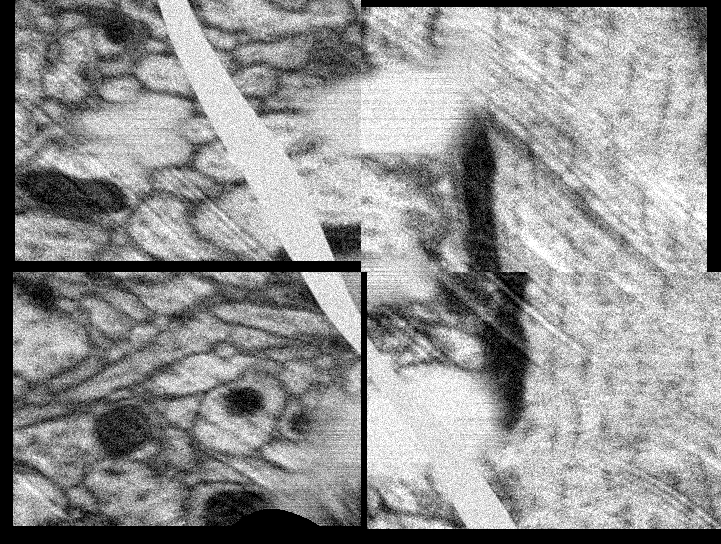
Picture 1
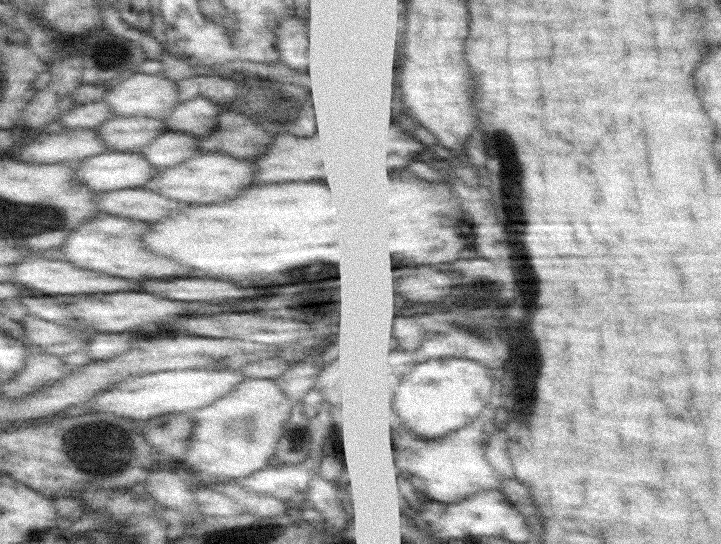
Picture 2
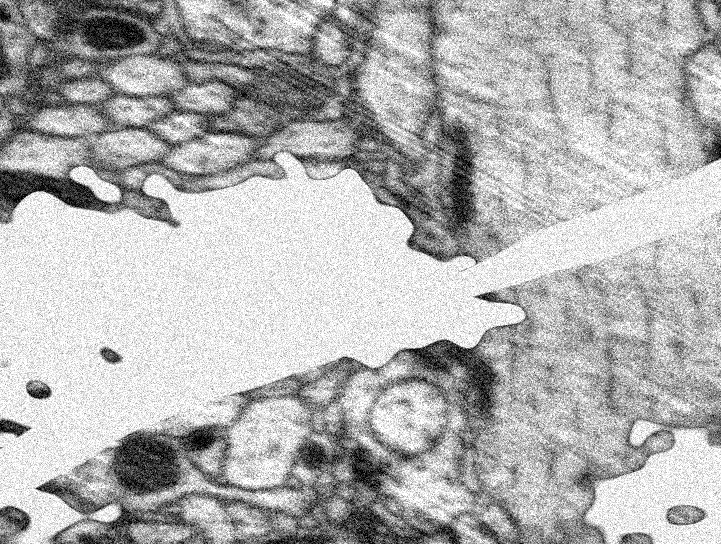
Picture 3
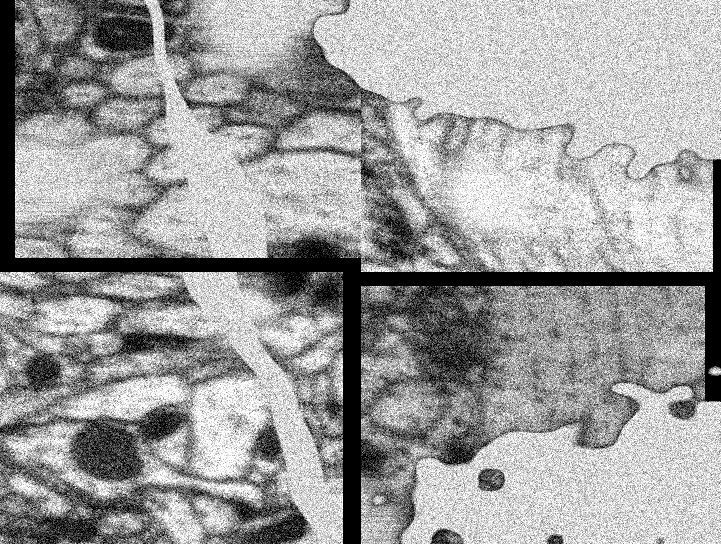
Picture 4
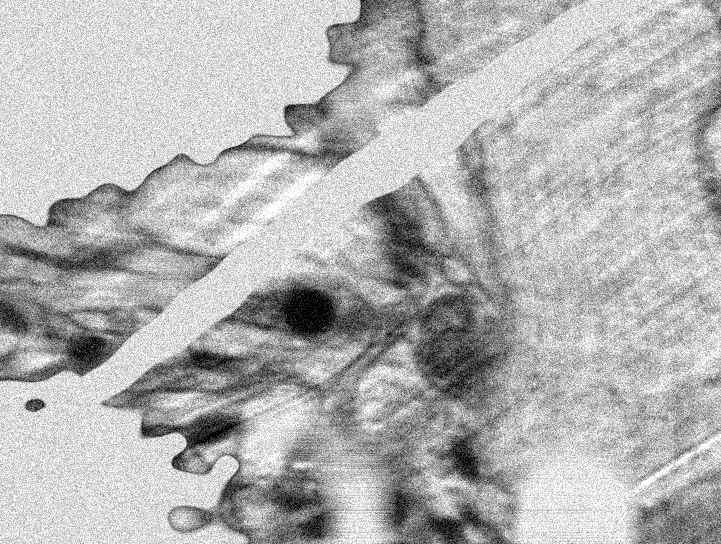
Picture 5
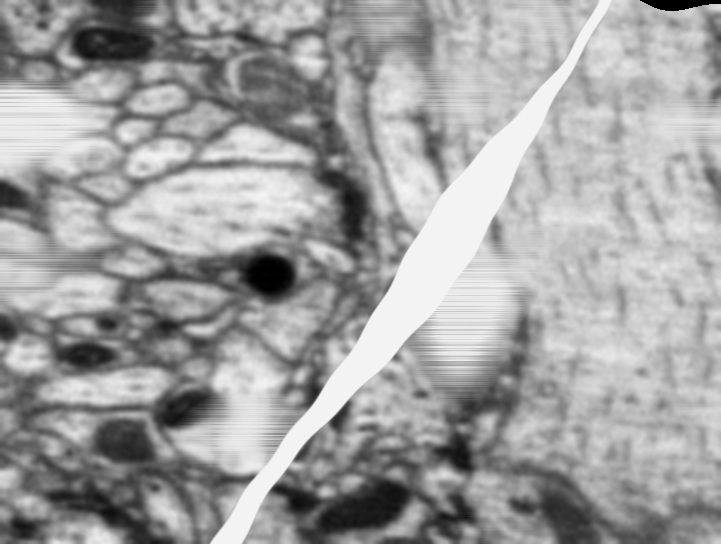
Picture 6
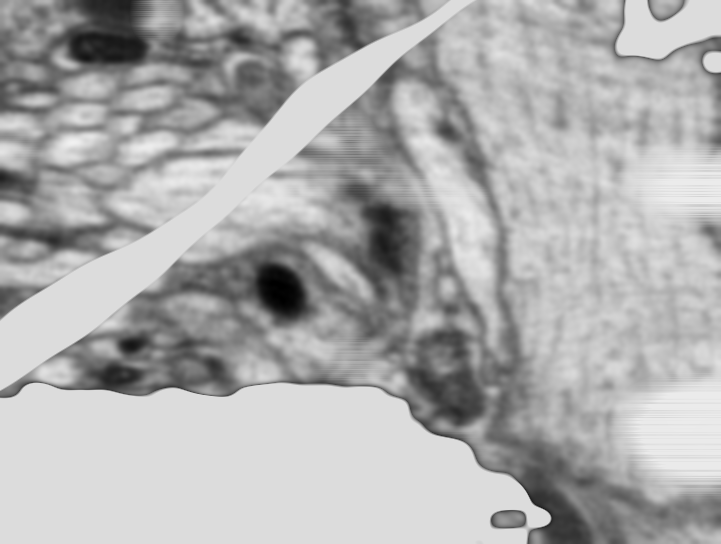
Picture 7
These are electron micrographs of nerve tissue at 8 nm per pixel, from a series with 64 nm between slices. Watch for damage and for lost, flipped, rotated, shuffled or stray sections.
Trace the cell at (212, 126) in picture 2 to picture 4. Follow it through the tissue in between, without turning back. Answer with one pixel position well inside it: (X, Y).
(229, 90)

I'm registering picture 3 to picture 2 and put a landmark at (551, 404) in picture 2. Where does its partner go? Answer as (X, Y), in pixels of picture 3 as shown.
(513, 422)

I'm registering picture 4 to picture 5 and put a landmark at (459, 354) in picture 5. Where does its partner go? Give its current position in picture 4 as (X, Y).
(460, 349)

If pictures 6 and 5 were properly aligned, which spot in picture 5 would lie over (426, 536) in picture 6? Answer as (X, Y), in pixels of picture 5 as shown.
(432, 543)

